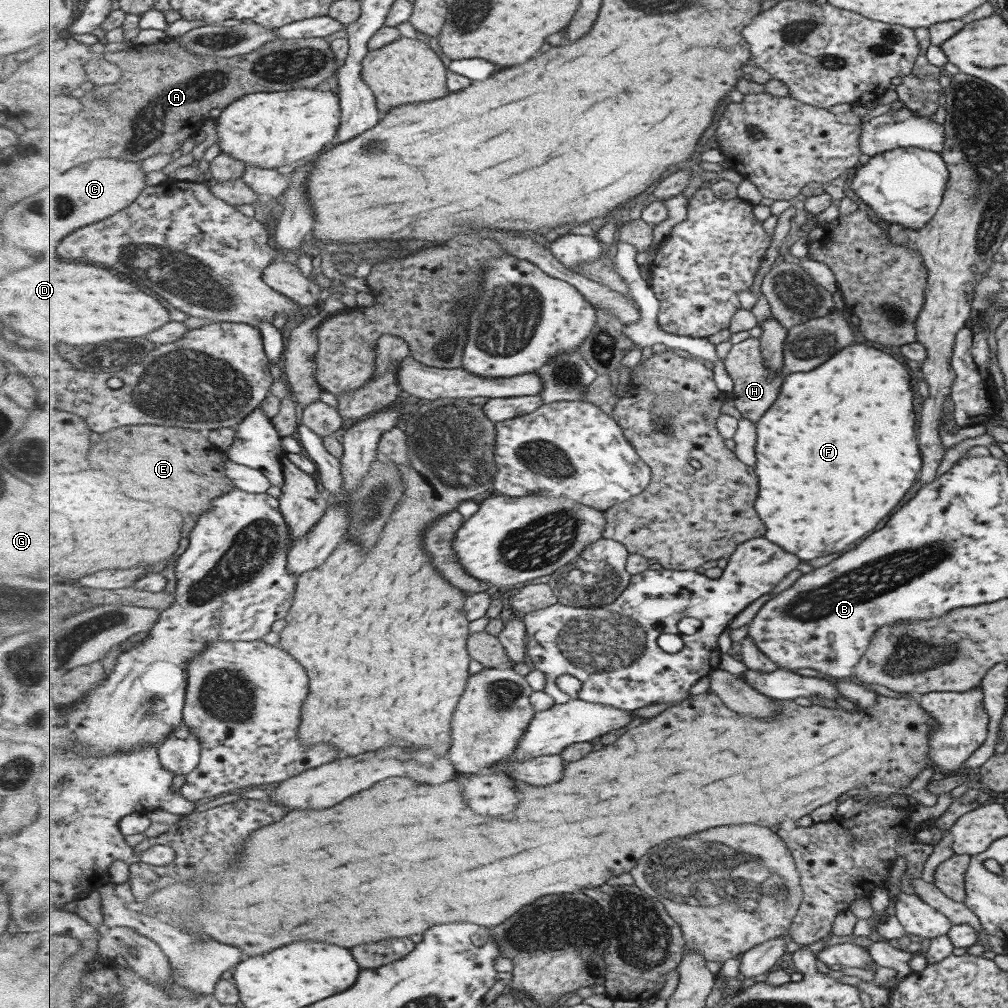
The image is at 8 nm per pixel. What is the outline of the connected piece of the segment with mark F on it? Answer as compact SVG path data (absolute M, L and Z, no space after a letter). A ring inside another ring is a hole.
M853 344L843 350L839 350L835 356L819 364L817 368L809 372L789 373L783 382L781 396L770 410L758 420L758 440L756 444L756 473L759 472L759 496L756 502L756 510L766 524L767 540L787 550L795 552L802 561L813 560L819 556L827 556L833 552L843 552L847 544L853 544L861 538L865 538L869 532L875 530L875 526L893 510L893 506L903 498L903 494L911 488L915 478L920 473L921 456L917 448L915 428L913 428L913 408L911 408L911 386L909 386L909 374L907 370L889 354L879 352L875 348L867 348L863 344Z

